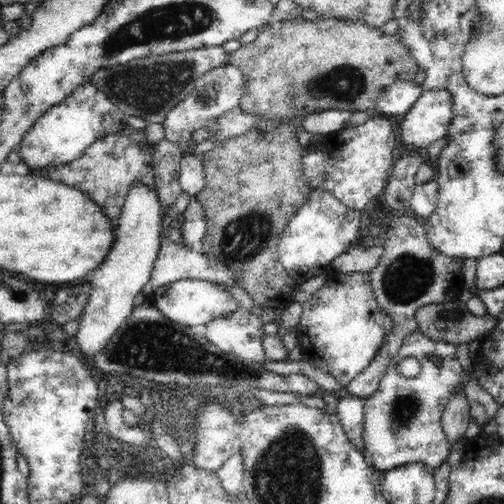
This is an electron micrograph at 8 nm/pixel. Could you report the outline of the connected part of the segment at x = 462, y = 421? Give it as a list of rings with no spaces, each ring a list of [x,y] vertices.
[[[460,384],[460,390],[454,391],[454,394],[452,394],[452,398],[450,398],[450,402],[446,404],[446,408],[444,408],[443,417],[442,420],[442,429],[444,429],[444,436],[446,439],[448,439],[448,443],[450,443],[450,450],[453,449],[453,444],[457,443],[461,440],[462,437],[464,437],[464,433],[466,430],[468,430],[468,426],[470,426],[470,417],[471,417],[471,405],[470,402],[467,400],[466,394],[464,392],[464,388],[461,388]]]

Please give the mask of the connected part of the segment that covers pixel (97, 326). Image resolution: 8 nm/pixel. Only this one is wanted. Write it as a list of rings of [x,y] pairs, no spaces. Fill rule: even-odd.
[[[134,183],[128,189],[121,213],[116,221],[115,240],[104,263],[92,274],[88,282],[91,292],[85,310],[79,318],[76,341],[86,356],[104,352],[116,330],[135,310],[134,299],[150,281],[160,250],[161,202],[157,187]]]

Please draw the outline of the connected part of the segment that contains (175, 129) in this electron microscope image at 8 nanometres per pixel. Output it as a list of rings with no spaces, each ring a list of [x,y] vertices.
[[[224,65],[212,68],[197,78],[191,93],[184,100],[178,102],[173,109],[165,114],[161,122],[164,127],[165,139],[174,144],[184,144],[190,140],[192,132],[204,128],[208,120],[216,119],[224,113],[234,111],[240,104],[244,92],[248,88],[248,75],[242,73],[236,66]]]

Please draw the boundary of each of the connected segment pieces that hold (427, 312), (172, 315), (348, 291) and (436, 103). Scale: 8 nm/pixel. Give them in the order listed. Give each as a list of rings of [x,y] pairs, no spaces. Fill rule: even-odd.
[[[456,297],[442,304],[424,306],[416,311],[415,319],[422,334],[454,345],[480,340],[499,324],[498,316],[474,315]]]
[[[176,280],[155,290],[151,298],[153,306],[166,318],[184,326],[208,325],[216,318],[228,316],[240,309],[239,303],[232,298],[223,286],[206,280]]]
[[[329,270],[328,273],[324,286],[303,306],[297,334],[308,362],[334,376],[345,388],[368,368],[380,346],[388,340],[388,332],[396,328],[396,321],[377,304],[368,272],[344,274]]]
[[[448,89],[425,90],[404,113],[404,119],[400,123],[400,136],[402,145],[397,152],[406,149],[418,149],[424,151],[431,142],[440,140],[446,135],[448,128],[452,125],[452,95]]]

